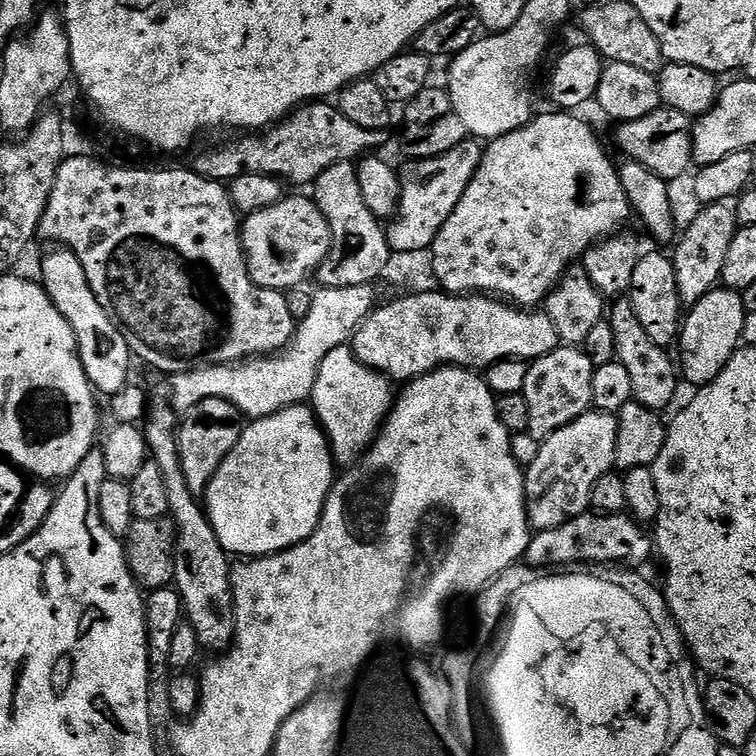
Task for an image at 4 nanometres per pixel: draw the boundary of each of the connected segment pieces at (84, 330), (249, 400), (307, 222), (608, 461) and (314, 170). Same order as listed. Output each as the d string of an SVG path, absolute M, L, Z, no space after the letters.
M56 246L51 250L53 252L46 253L40 264L39 279L50 300L58 306L58 312L66 318L66 322L70 322L70 330L74 330L76 353L80 355L86 378L92 383L93 389L101 397L116 396L130 384L128 371L134 365L134 357L128 345L129 339L90 290L82 262L78 262L78 258L66 247Z
M367 284L362 286L346 286L345 288L320 288L313 298L308 313L299 317L296 333L283 350L270 356L257 356L239 364L219 364L209 368L196 368L192 372L178 372L171 377L172 397L170 403L177 413L185 414L206 398L222 398L236 407L237 413L248 415L248 418L273 416L295 404L303 404L314 390L314 382L318 378L318 366L322 366L322 358L330 354L330 350L345 347L358 330L358 326L370 315L374 307L373 289Z
M285 195L266 210L247 213L240 226L240 241L250 278L263 288L289 290L311 277L330 250L330 226L315 199Z
M589 410L542 441L538 458L534 458L534 462L527 465L524 472L524 501L528 511L528 523L536 532L554 530L589 511L594 482L598 482L598 478L602 478L607 472L613 471L616 462L614 442L617 434L618 426L613 413Z
M309 102L289 112L280 123L261 131L255 138L244 138L236 152L216 152L213 156L204 156L194 164L194 168L201 176L210 176L221 182L231 181L232 177L249 171L276 176L289 185L312 186L327 168L338 161L356 162L365 154L380 150L376 148L383 146L384 138L384 132L362 130L362 126L350 122L350 118L346 118L335 103Z

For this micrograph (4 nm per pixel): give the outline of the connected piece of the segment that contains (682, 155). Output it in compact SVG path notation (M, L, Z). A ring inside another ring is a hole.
M662 106L654 114L646 114L646 118L620 124L617 127L616 144L625 152L623 155L627 159L646 166L646 170L654 170L654 174L658 174L663 180L675 182L687 168L693 167L693 123L693 117Z

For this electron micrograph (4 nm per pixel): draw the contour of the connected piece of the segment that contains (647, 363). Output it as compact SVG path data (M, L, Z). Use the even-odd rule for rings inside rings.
M616 298L611 301L610 311L606 316L609 326L614 330L614 346L616 347L616 360L622 366L626 366L626 374L630 374L630 386L635 403L646 406L653 410L661 410L676 396L676 376L678 380L678 368L668 357L669 353L663 348L659 348L654 341L647 336L642 322L638 322L638 314L634 314L634 306L631 299Z

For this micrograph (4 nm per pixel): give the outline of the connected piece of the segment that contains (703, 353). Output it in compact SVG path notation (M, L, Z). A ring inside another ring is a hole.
M723 286L713 287L697 304L687 309L678 337L678 368L695 386L709 384L738 351L744 335L744 298L739 292Z

